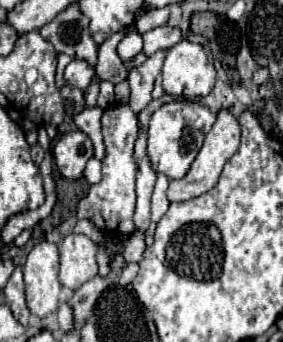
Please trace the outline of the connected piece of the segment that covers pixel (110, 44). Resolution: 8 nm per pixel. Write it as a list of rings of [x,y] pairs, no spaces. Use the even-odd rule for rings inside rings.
[[[131,24],[131,26],[128,26],[125,30],[121,30],[121,32],[111,34],[111,36],[99,46],[99,60],[97,60],[95,66],[95,74],[99,76],[101,80],[109,80],[109,82],[113,82],[113,84],[119,84],[119,82],[123,82],[123,80],[127,78],[129,70],[125,68],[125,64],[123,64],[121,58],[117,56],[117,44],[119,44],[119,40],[125,36],[127,30],[136,30],[135,24]]]

